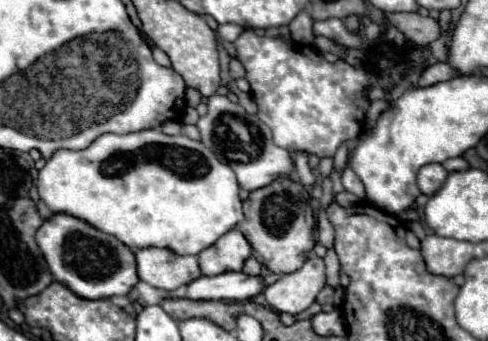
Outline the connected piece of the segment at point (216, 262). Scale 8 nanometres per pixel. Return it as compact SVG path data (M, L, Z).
M232 229L198 255L198 265L202 275L240 271L250 253L252 251L246 243L246 237L238 229Z

